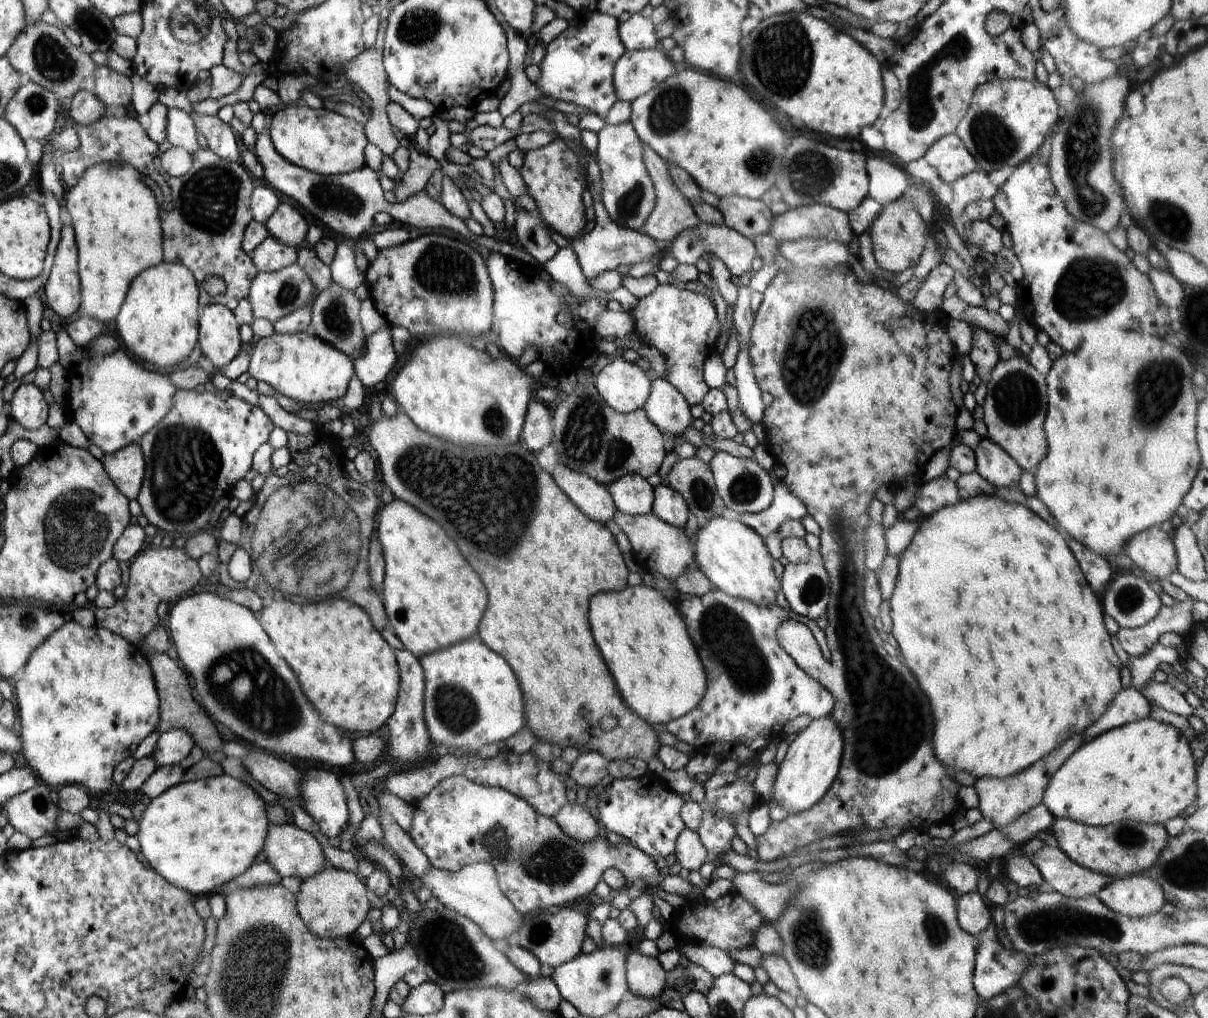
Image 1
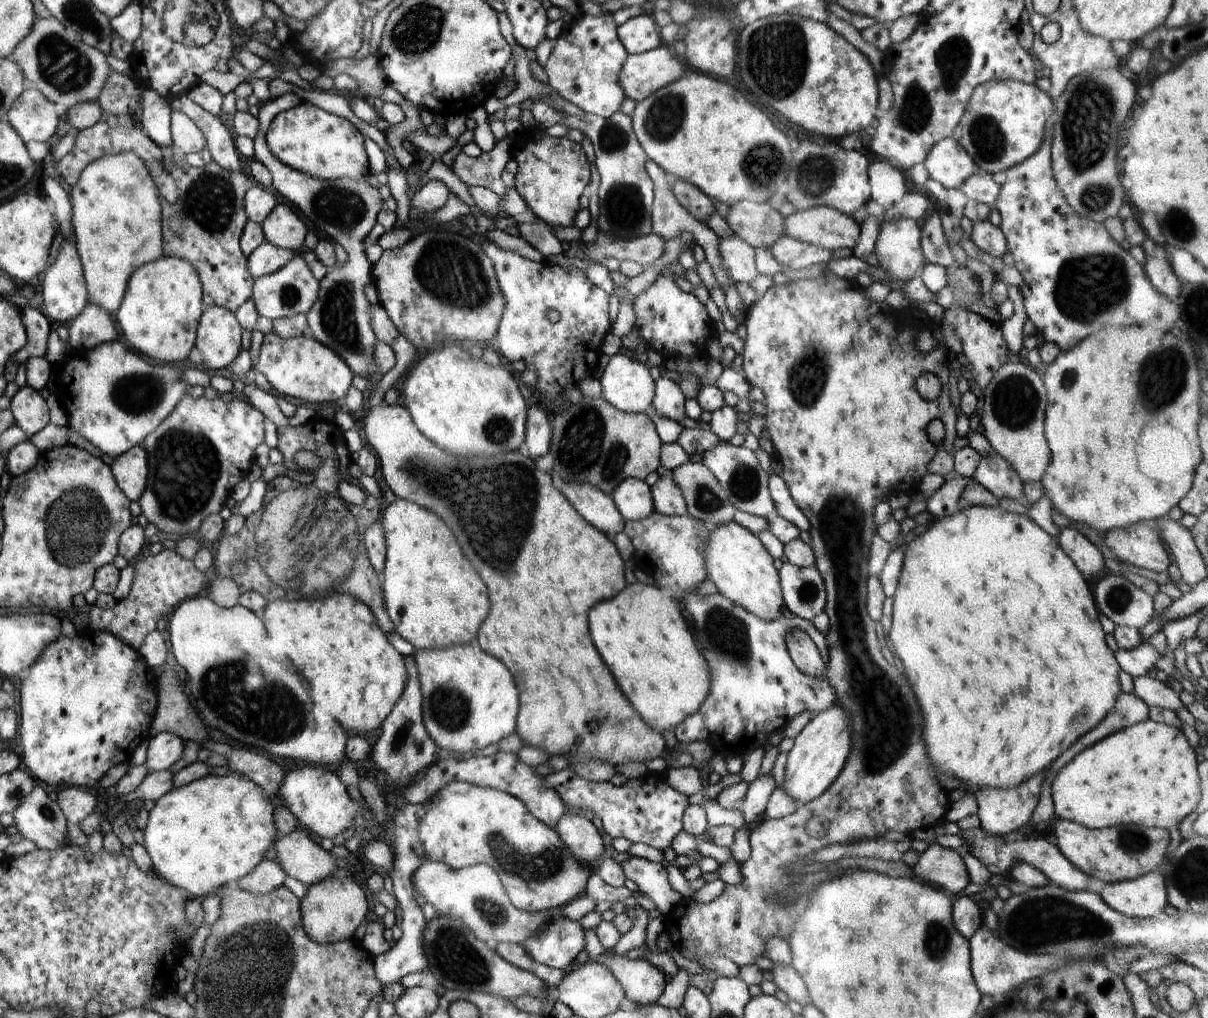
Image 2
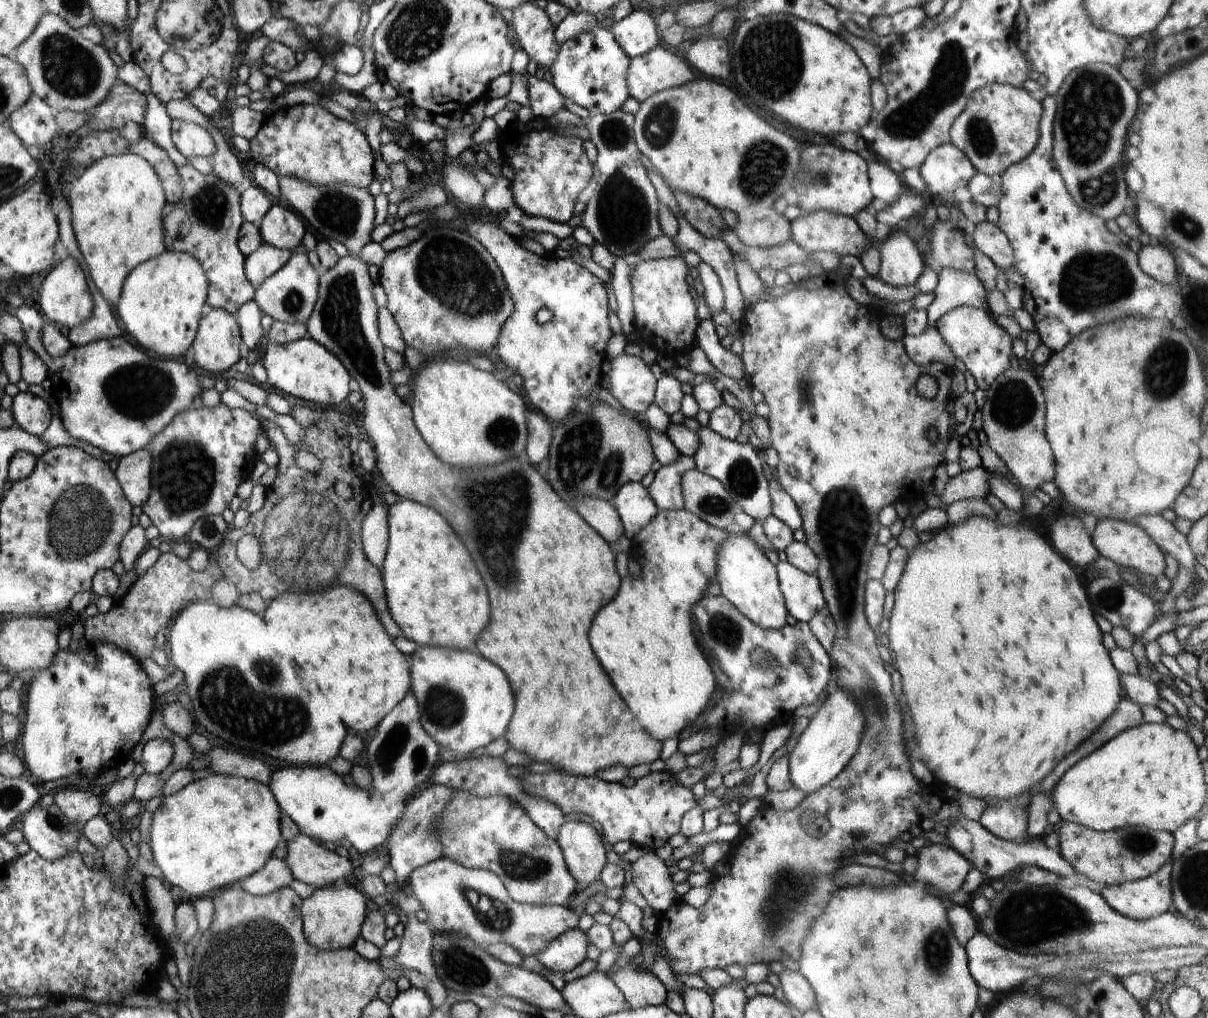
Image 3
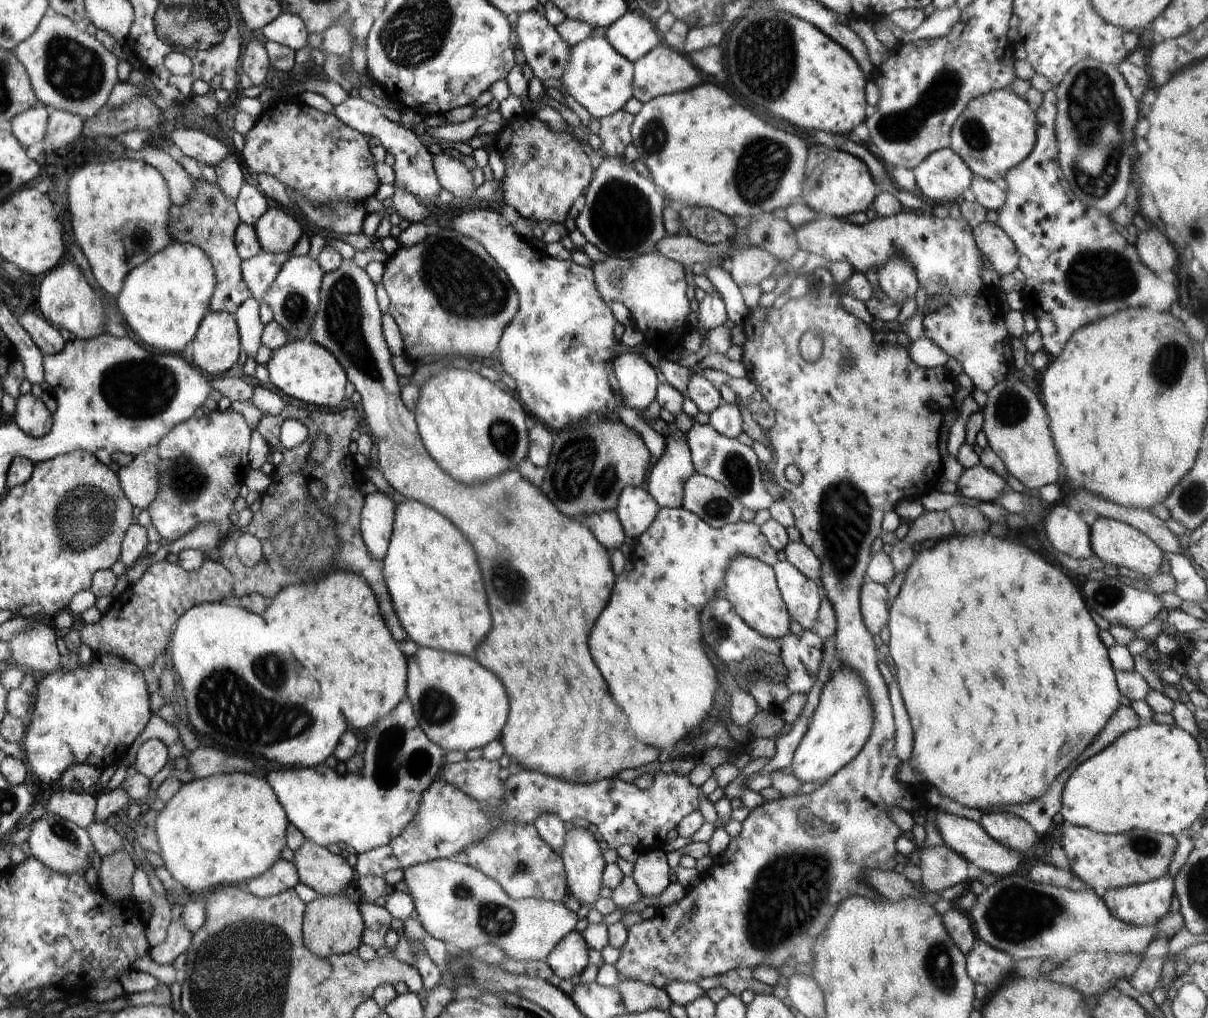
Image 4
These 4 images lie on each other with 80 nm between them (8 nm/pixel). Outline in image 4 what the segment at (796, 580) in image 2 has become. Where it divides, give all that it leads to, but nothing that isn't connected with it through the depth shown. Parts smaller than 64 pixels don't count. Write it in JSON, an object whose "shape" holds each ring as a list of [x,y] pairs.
{"shape":[[[786,560],[778,561],[773,568],[789,616],[804,630],[812,631],[823,598],[818,583],[804,576]]]}

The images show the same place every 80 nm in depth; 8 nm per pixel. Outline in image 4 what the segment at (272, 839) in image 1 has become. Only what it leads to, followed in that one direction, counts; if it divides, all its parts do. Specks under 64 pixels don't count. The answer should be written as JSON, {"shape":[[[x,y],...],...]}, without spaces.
{"shape":[[[305,839],[294,852],[294,867],[299,883],[304,883],[320,896],[338,896],[350,891],[354,870],[346,858],[332,854],[326,847]]]}

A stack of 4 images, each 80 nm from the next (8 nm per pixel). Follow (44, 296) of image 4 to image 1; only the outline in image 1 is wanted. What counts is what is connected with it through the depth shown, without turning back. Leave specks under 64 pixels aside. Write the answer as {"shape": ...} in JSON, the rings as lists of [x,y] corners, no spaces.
{"shape":[[[70,224],[63,225],[55,259],[43,287],[46,305],[64,318],[79,313],[81,307],[78,259],[74,229]]]}

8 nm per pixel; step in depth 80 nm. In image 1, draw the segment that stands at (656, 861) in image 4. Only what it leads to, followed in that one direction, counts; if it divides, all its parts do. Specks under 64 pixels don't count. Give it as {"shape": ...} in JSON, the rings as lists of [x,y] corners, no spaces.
{"shape":[[[455,776],[444,779],[442,782],[439,782],[417,805],[413,806],[415,810],[413,811],[413,821],[411,824],[411,831],[408,833],[410,838],[414,841],[414,844],[428,857],[432,867],[436,867],[442,870],[447,870],[448,872],[456,872],[462,870],[466,865],[472,863],[488,863],[495,868],[495,873],[497,876],[498,884],[500,885],[501,891],[504,893],[504,896],[510,900],[513,904],[513,907],[521,913],[523,916],[527,917],[536,912],[544,912],[546,910],[552,911],[555,909],[561,908],[562,904],[565,906],[570,906],[575,901],[576,898],[586,897],[590,892],[594,891],[594,887],[602,873],[608,867],[617,868],[628,880],[631,882],[633,880],[642,880],[644,884],[650,890],[656,892],[660,887],[660,882],[664,878],[666,871],[662,871],[657,868],[657,864],[648,856],[645,852],[642,852],[640,849],[634,846],[626,844],[616,844],[613,838],[606,838],[612,840],[611,846],[605,842],[600,836],[592,839],[592,842],[583,843],[574,840],[572,837],[569,837],[567,834],[562,832],[562,829],[554,819],[549,819],[543,817],[541,814],[538,814],[528,802],[522,800],[519,796],[508,792],[500,787],[489,787],[484,785],[476,784],[475,782],[470,782],[467,778],[463,776]]]}

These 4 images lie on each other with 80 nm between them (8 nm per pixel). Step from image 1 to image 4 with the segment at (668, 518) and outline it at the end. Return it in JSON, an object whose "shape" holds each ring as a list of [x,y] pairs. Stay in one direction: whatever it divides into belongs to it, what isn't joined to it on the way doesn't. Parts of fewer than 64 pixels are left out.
{"shape":[[[675,422],[669,424],[668,430],[670,432],[665,435],[666,448],[664,448],[662,456],[658,458],[658,462],[654,464],[652,471],[648,472],[647,492],[654,498],[659,509],[683,507],[684,484],[686,484],[686,480],[690,479],[690,476],[695,474],[685,434],[680,431]]]}

